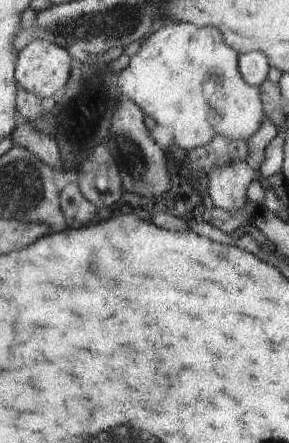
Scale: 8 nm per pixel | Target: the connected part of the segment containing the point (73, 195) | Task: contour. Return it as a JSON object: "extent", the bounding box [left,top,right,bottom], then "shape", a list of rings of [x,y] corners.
{"extent":[60,180,98,229],"shape":[[[75,180],[60,191],[60,202],[65,223],[73,229],[79,229],[91,223],[98,211],[93,203],[85,199]]]}

